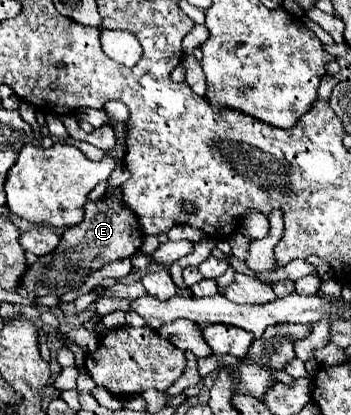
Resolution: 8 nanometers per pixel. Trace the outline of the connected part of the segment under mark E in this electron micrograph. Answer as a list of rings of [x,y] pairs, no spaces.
[[[103,197],[102,200],[88,200],[85,205],[85,215],[82,224],[70,226],[62,234],[62,242],[58,248],[46,256],[40,256],[34,264],[26,264],[26,272],[22,274],[18,292],[24,288],[26,292],[34,292],[36,296],[62,296],[68,290],[82,286],[88,276],[102,266],[130,258],[138,252],[142,242],[142,230],[134,212],[124,201]]]

